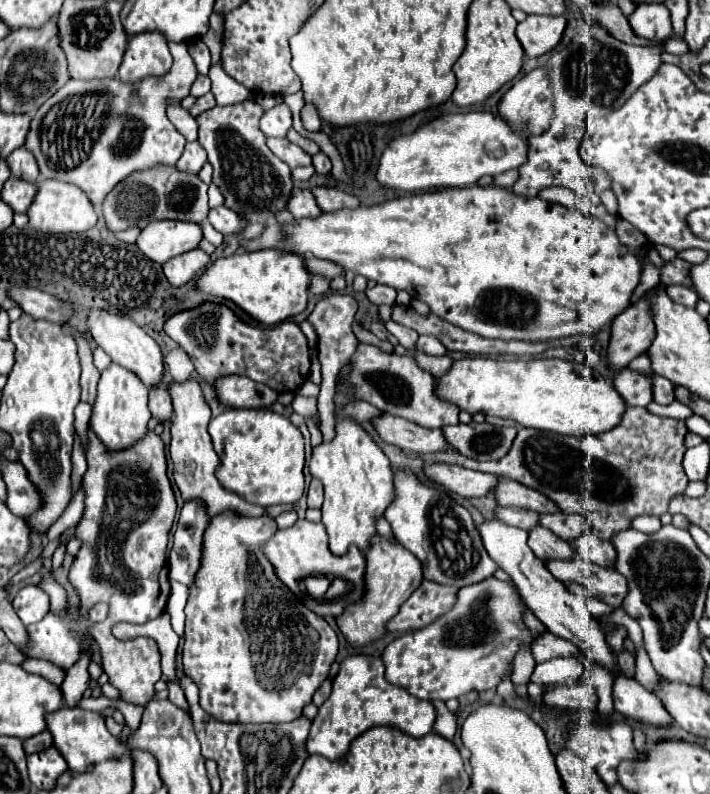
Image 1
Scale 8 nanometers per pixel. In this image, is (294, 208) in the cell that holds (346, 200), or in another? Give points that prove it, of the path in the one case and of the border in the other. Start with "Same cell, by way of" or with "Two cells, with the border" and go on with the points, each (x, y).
Two cells, with the border (311, 187), (311, 192), (313, 192), (313, 194), (315, 195), (317, 204), (319, 205), (319, 208), (323, 210), (324, 213)

